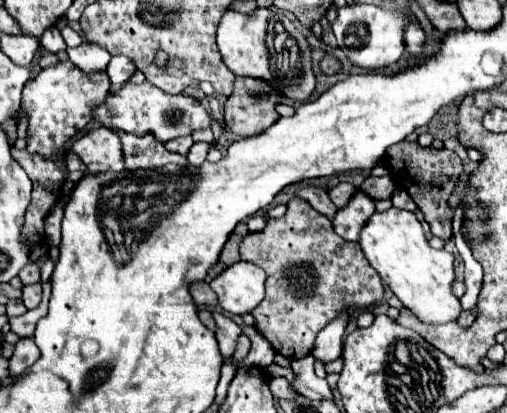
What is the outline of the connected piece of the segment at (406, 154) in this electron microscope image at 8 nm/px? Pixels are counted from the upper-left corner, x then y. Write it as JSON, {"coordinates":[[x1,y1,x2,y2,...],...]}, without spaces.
{"coordinates":[[402,141,398,145,392,145,386,151,386,161,392,179,398,187,406,189,410,197,416,201,416,205,422,209,424,219,430,223,432,233,444,241,452,237,452,211,448,209,448,197,458,181,458,175,462,173,462,161,460,157,450,149,434,149,434,147,420,147,418,143]]}

